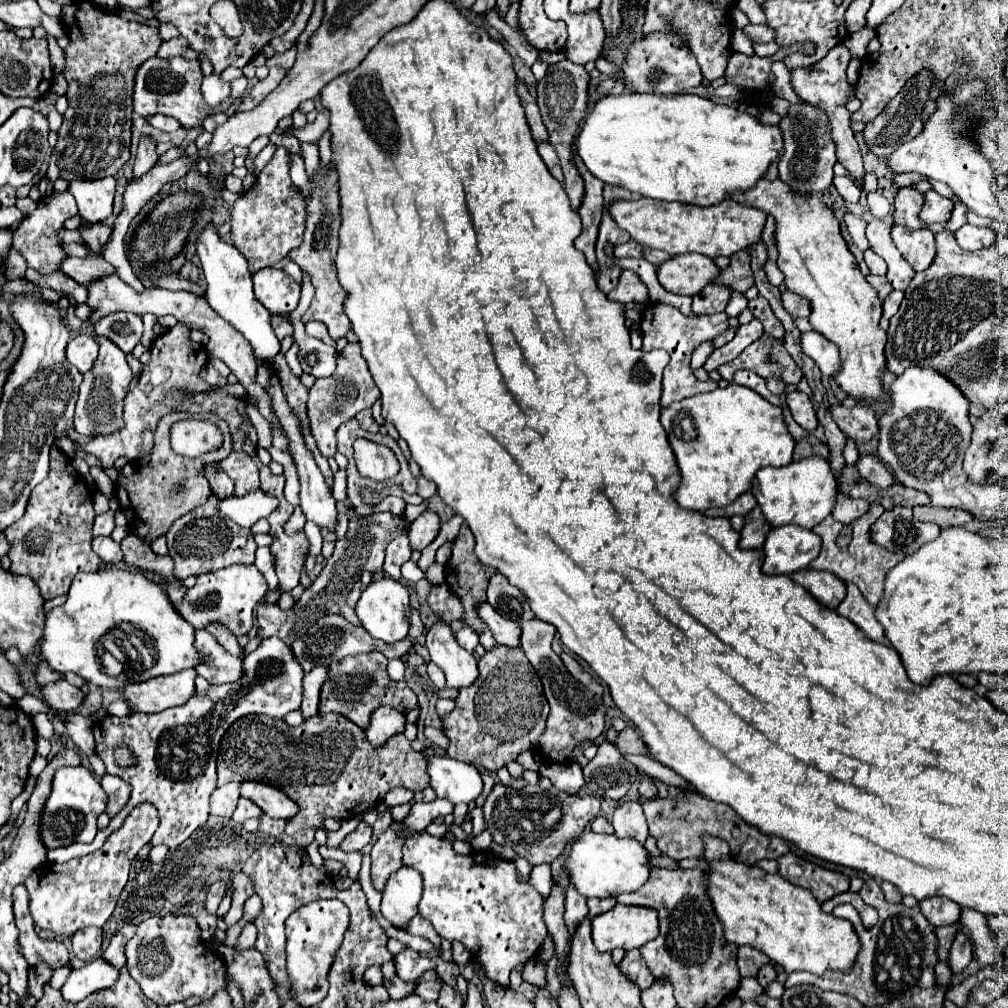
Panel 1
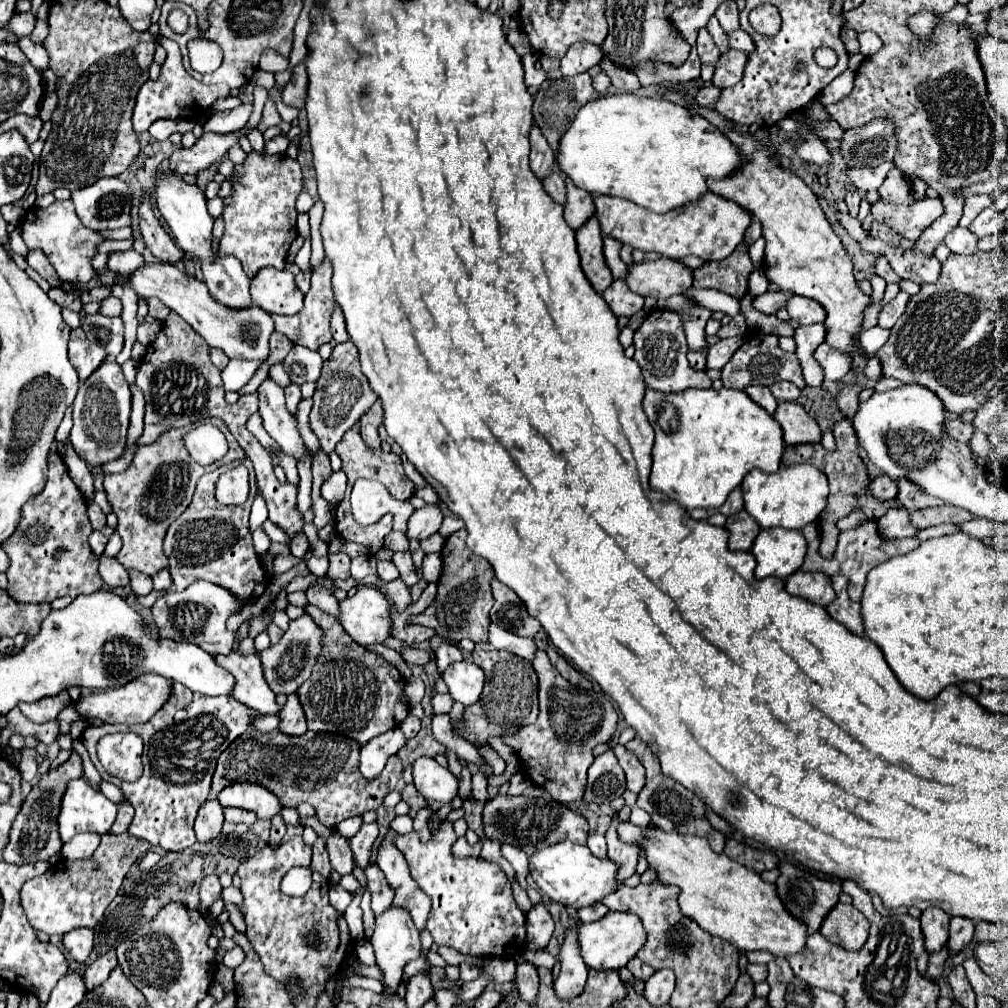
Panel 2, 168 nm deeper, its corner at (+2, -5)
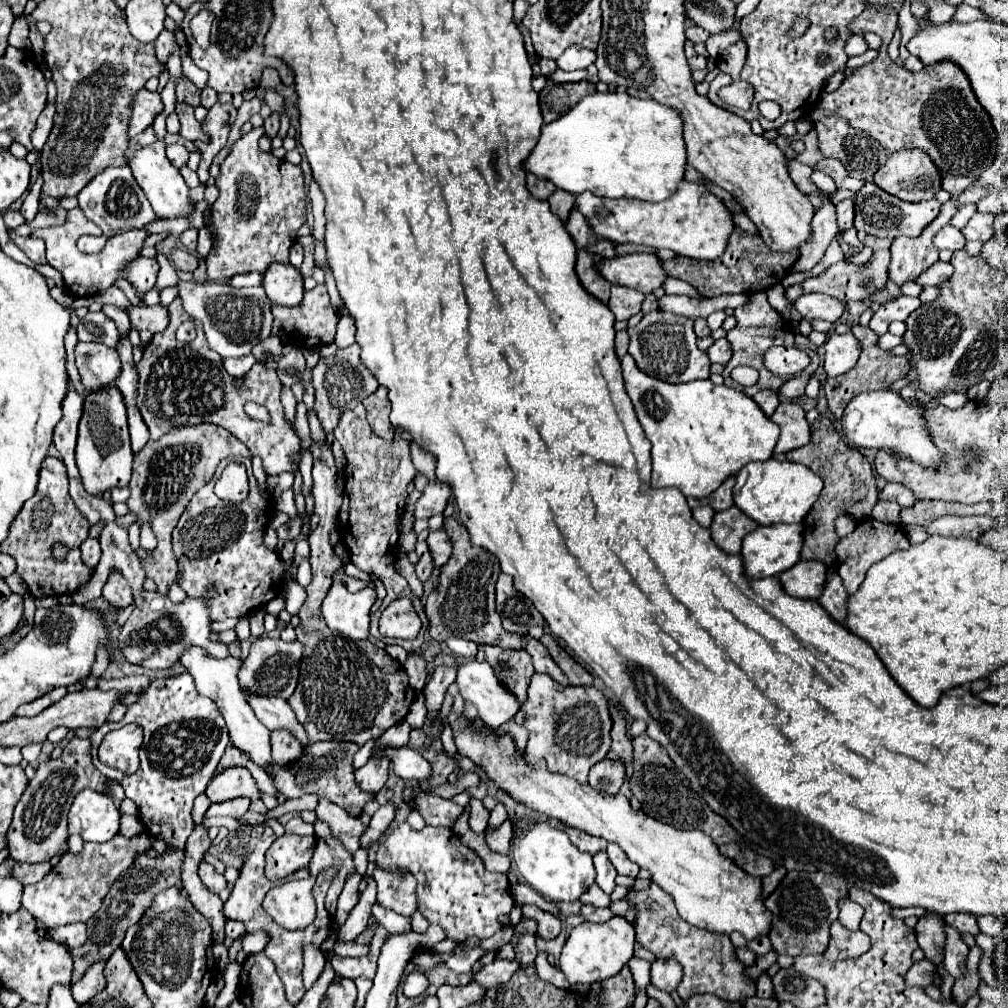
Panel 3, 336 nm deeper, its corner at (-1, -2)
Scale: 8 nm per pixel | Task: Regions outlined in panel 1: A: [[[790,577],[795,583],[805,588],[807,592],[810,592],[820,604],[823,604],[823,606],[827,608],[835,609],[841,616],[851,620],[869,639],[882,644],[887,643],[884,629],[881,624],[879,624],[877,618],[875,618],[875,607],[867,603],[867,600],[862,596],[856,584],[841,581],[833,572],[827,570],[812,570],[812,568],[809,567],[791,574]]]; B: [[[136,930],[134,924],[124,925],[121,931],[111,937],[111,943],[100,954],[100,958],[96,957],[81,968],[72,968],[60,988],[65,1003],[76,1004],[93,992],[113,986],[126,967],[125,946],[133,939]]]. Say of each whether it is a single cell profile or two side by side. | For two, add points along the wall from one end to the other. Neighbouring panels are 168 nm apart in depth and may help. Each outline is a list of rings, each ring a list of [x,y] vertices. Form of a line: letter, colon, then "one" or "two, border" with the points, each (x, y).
A: two, border (846, 583), (844, 597), (833, 608)
B: two, border (100, 958), (111, 964), (121, 971)

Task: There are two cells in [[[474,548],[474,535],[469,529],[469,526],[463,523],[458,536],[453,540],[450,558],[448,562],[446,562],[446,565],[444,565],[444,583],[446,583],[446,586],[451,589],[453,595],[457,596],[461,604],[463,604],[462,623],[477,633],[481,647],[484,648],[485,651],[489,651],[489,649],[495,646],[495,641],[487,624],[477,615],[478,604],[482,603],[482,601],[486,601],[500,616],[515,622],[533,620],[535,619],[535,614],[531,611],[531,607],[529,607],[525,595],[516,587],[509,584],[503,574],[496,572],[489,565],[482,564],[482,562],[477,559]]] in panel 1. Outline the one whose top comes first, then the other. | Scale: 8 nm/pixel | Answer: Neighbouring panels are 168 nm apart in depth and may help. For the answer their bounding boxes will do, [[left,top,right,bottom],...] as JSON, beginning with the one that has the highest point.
[[444,523,496,651],[486,572,535,622]]

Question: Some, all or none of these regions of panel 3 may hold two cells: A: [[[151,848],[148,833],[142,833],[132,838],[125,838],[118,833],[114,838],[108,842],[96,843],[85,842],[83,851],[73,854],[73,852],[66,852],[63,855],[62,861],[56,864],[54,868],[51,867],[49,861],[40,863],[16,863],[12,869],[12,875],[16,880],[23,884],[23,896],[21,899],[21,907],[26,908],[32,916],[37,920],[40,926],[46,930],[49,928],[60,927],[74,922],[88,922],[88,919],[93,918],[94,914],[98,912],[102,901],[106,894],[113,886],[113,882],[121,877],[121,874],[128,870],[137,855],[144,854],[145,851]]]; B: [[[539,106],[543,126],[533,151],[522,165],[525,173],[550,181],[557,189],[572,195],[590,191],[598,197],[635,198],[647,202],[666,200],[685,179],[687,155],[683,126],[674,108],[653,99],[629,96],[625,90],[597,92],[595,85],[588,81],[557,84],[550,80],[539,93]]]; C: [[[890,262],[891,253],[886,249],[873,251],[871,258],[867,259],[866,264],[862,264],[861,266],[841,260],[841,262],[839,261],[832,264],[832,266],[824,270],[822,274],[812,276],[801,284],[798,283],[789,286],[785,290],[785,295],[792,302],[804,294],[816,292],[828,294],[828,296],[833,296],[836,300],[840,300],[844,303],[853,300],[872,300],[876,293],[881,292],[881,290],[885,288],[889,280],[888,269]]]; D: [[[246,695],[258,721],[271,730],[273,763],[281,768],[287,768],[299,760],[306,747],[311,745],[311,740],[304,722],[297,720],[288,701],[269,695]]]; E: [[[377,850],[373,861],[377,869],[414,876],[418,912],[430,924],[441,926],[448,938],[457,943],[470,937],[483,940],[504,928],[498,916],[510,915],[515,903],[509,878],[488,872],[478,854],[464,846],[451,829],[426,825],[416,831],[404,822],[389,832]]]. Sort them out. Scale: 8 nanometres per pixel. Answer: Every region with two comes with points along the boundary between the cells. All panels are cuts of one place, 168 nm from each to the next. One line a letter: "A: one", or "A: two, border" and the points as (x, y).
A: two, border (52, 868), (40, 881), (23, 886)
B: two, border (594, 92), (582, 97), (560, 117), (543, 124)
C: one
D: two, border (271, 731), (273, 729), (287, 729), (297, 739), (303, 750)
E: one

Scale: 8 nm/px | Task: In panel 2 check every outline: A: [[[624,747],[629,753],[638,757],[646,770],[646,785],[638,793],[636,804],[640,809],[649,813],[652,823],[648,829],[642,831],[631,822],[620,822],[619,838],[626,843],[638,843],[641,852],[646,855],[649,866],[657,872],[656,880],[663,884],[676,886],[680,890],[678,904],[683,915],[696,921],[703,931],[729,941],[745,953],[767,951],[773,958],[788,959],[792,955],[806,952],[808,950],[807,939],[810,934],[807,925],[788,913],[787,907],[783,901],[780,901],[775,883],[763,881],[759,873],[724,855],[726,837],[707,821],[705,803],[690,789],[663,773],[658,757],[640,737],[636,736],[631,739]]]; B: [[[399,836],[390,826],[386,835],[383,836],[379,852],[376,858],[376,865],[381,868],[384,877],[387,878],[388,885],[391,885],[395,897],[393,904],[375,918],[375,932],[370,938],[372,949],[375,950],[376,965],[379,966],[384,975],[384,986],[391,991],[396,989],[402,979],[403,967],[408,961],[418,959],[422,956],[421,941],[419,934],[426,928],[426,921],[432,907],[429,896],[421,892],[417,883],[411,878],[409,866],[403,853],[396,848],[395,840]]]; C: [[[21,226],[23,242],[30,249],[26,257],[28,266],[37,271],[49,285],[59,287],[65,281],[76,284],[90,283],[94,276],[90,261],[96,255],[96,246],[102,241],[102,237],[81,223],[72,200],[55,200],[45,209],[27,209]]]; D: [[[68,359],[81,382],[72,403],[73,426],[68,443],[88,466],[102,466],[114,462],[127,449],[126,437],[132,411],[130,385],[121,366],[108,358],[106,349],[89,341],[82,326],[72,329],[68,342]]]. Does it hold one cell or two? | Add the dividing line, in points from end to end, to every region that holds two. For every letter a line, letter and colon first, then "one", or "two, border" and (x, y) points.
A: two, border (651, 825), (683, 835), (702, 836), (713, 850), (723, 853)
B: two, border (393, 904), (404, 907), (414, 925), (420, 931)
C: two, border (29, 250), (38, 249), (62, 281)
D: two, border (107, 358), (94, 371), (81, 382)

